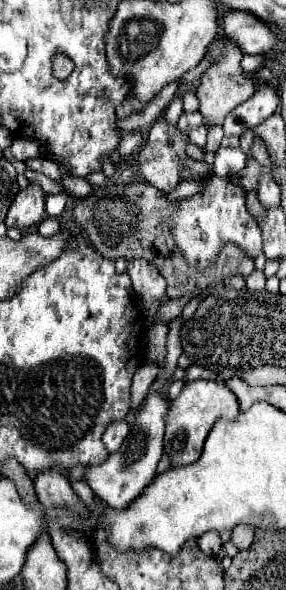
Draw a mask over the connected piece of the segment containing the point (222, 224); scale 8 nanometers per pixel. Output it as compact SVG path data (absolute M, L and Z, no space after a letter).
M216 174L204 178L202 184L202 192L178 200L178 208L168 220L174 242L184 254L186 262L198 270L206 270L216 262L218 252L226 244L236 244L246 256L256 258L262 252L262 236L256 220L246 210L246 190L240 184L234 184L230 178L220 178Z

